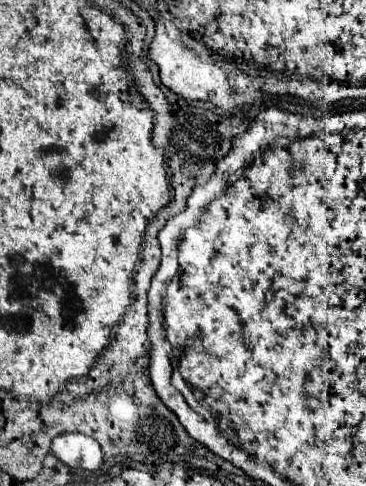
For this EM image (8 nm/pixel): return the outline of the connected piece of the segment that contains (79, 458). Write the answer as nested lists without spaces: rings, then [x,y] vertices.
[[[79,432],[55,436],[51,442],[51,452],[71,468],[97,470],[103,464],[103,452],[99,450],[99,444],[91,436]]]

